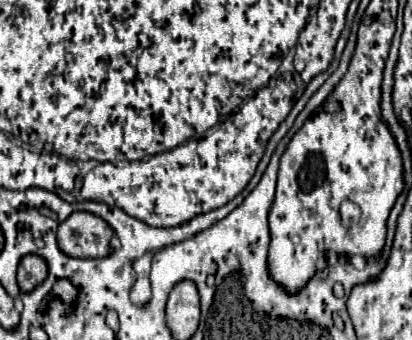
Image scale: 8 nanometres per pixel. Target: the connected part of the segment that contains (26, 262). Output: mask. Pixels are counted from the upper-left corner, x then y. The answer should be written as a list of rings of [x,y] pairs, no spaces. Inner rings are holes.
[[[29,254],[19,262],[17,282],[21,292],[31,292],[35,286],[39,286],[47,278],[47,264],[37,254]]]

